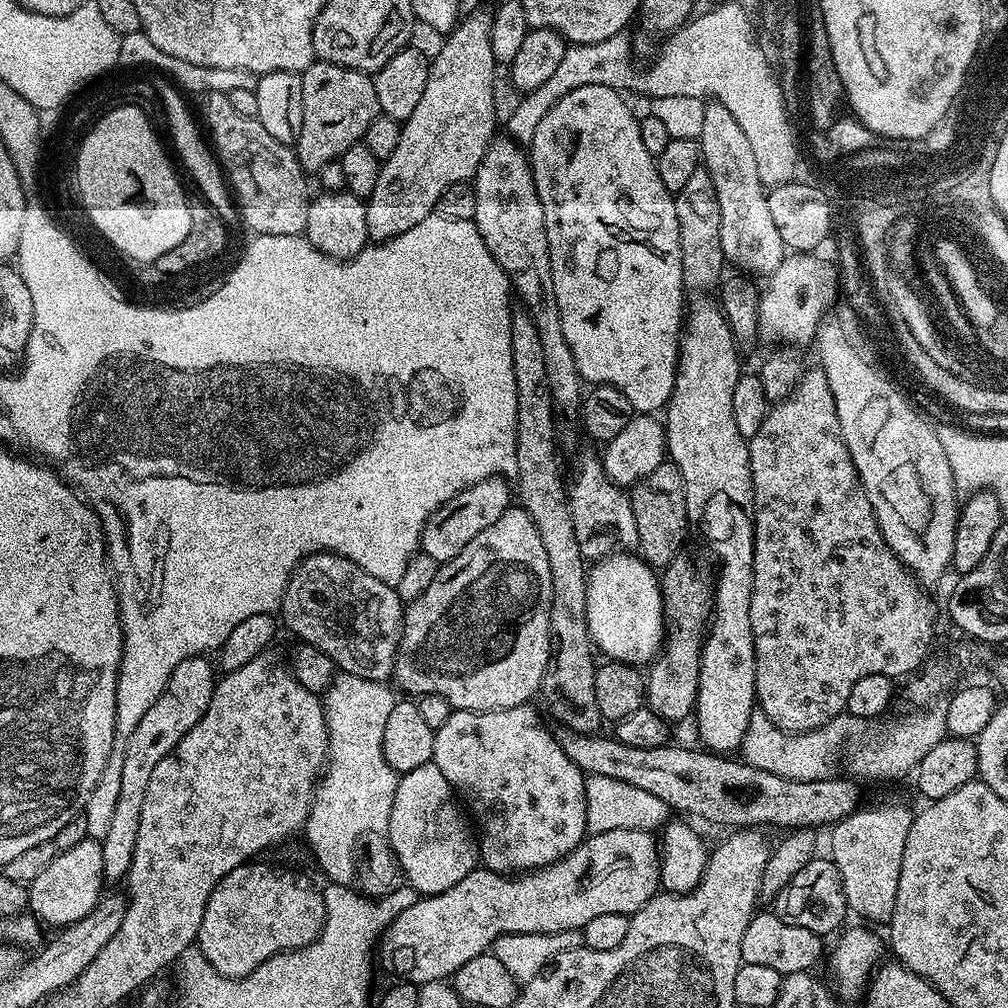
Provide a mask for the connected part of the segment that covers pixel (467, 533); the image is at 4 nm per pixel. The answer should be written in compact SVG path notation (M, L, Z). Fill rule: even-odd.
M491 476L466 490L462 490L454 498L440 505L438 510L430 514L426 526L420 535L419 551L424 552L430 558L434 558L437 565L450 562L462 554L462 549L470 543L486 526L494 526L502 514L513 503L514 492L509 481L503 476Z

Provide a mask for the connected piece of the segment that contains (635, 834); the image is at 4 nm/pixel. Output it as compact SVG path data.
M606 830L605 832L593 832L575 848L570 854L566 854L558 862L547 864L545 868L529 870L523 874L505 874L502 872L492 872L483 866L478 866L462 882L450 886L450 890L439 892L433 896L420 896L414 906L406 906L394 922L388 924L384 935L380 937L378 945L378 964L388 972L393 972L393 977L409 984L421 985L429 984L435 980L447 981L458 970L458 966L463 966L470 962L470 958L478 958L482 953L489 951L492 943L502 934L538 934L539 932L571 932L573 930L583 930L586 922L591 922L594 918L599 918L602 914L622 914L631 917L633 912L638 911L650 898L661 891L660 887L660 845L657 837L650 832L642 830Z

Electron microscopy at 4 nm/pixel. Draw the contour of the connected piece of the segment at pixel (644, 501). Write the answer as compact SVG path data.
M665 462L658 466L658 470L650 470L646 478L631 485L630 495L634 510L634 523L638 526L639 551L653 569L663 570L668 567L668 563L675 556L681 555L680 546L684 542L684 535L690 532L686 510L686 490L678 466Z

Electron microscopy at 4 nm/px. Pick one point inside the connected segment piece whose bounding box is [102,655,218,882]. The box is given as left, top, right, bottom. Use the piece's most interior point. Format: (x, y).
(192, 685)

